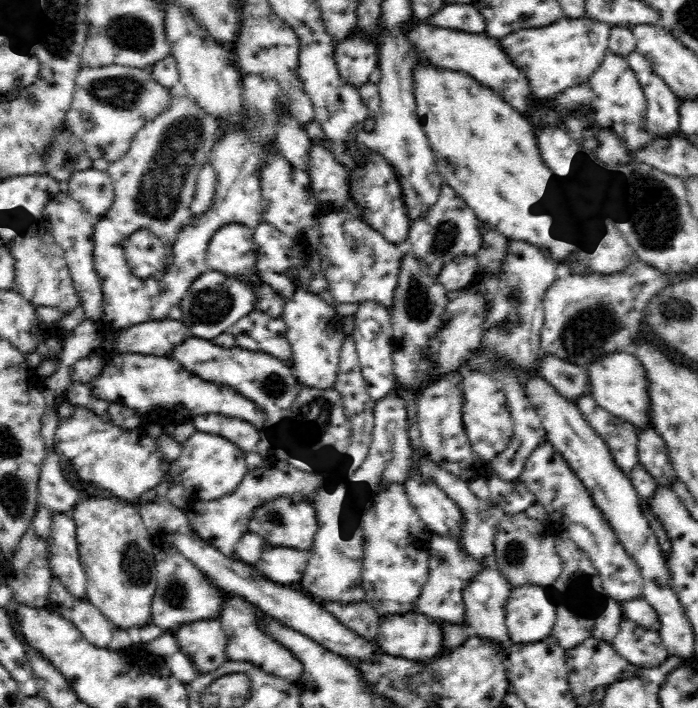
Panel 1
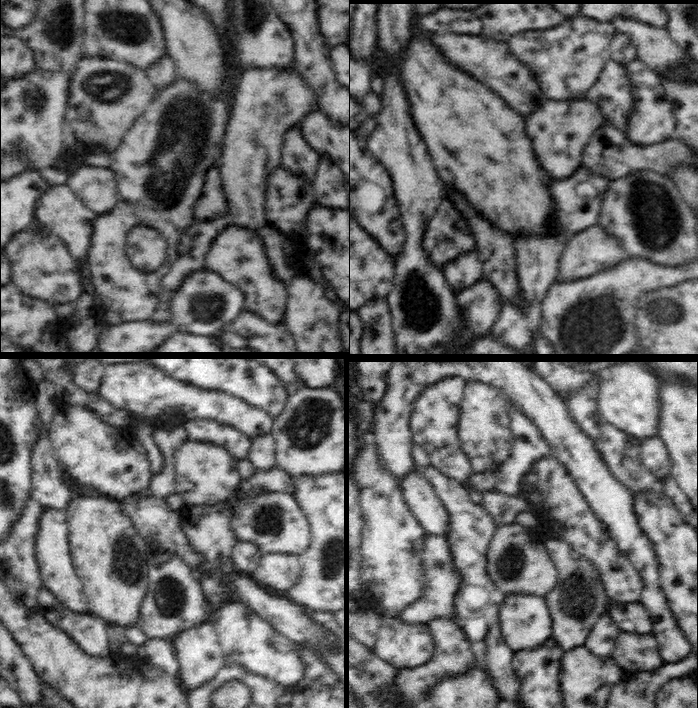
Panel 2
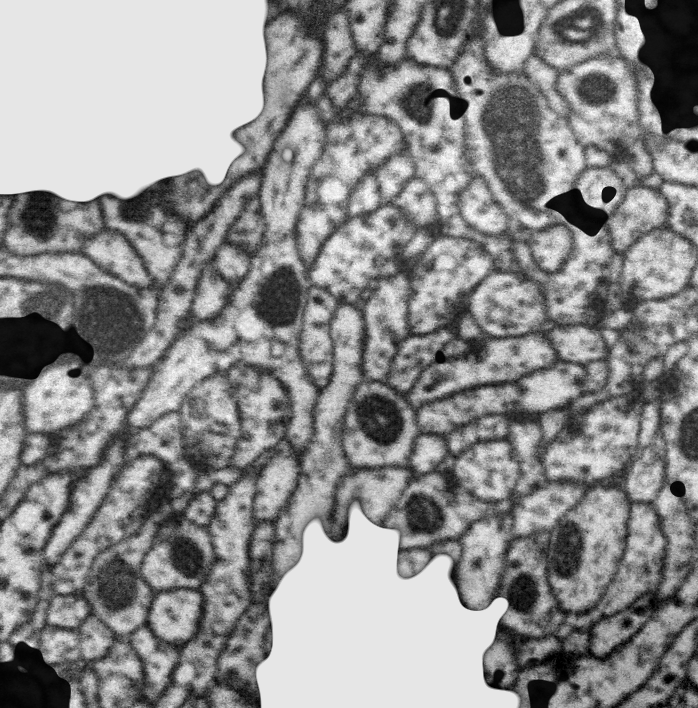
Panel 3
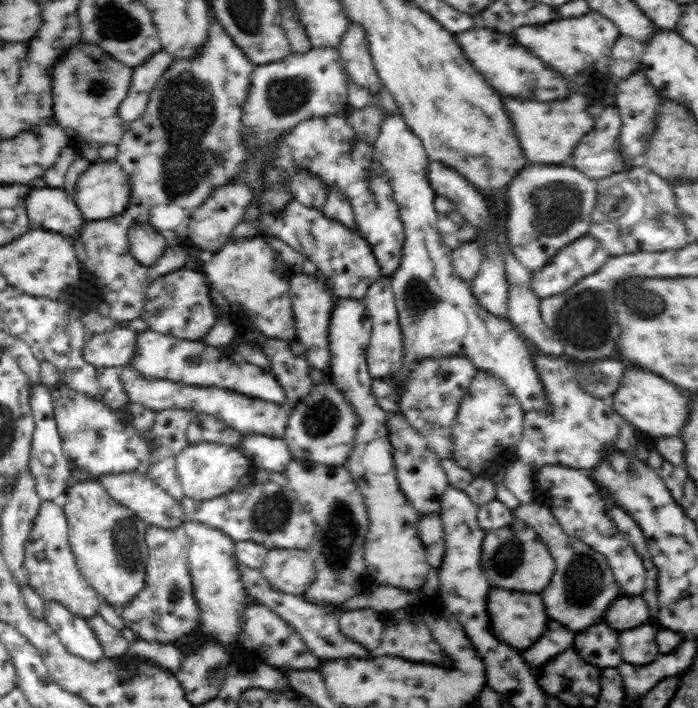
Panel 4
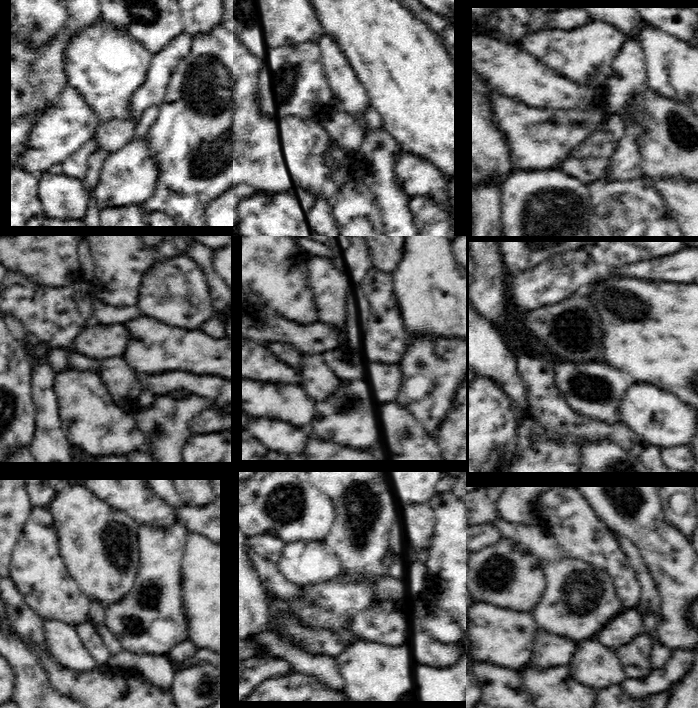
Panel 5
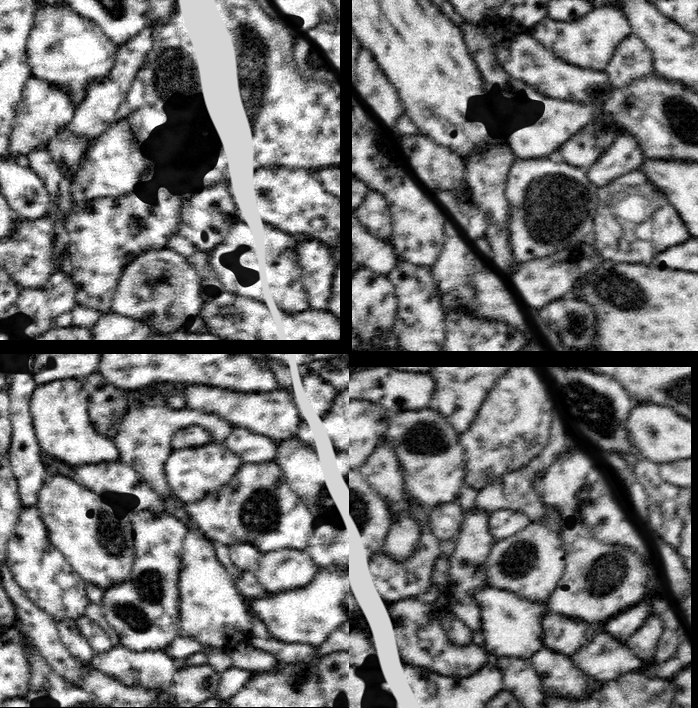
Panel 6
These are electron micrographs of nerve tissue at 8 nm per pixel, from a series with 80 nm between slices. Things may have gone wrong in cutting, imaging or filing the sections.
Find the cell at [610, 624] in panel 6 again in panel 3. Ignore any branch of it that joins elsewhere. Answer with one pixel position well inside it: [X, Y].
[69, 611]

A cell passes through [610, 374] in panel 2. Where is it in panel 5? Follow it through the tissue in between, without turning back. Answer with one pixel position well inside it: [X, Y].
[660, 418]

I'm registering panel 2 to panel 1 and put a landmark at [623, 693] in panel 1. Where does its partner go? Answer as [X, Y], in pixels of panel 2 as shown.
[621, 700]

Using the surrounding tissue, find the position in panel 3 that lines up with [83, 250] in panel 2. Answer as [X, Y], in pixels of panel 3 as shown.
[614, 253]

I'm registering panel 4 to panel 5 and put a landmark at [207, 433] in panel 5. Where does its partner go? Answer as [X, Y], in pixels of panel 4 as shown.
[199, 446]

